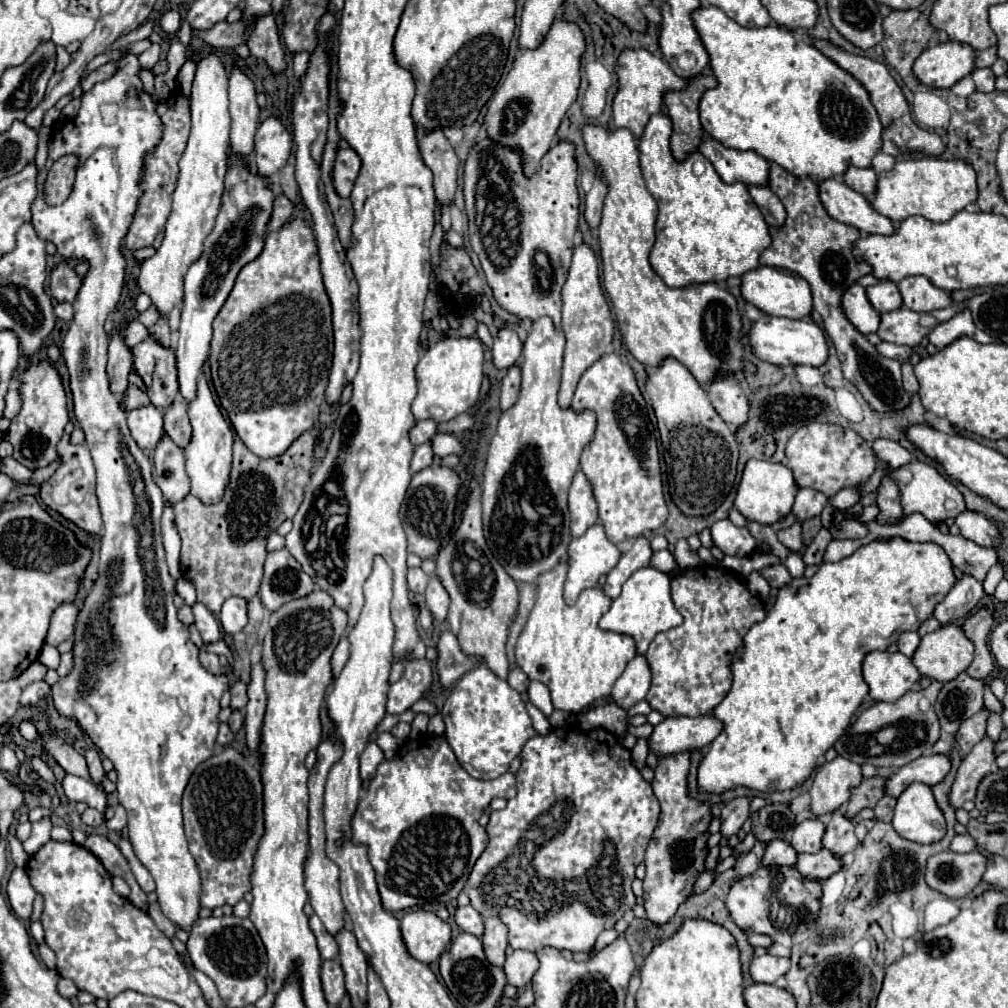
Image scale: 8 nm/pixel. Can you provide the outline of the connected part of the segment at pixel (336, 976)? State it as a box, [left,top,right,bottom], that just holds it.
[321,960,345,1006]

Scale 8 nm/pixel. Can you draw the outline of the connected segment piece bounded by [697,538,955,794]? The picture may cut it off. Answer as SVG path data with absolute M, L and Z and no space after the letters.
M891 538L887 542L871 542L867 546L861 546L857 552L853 552L849 558L843 558L839 562L821 562L819 570L811 578L793 578L787 586L783 586L777 594L775 606L769 610L767 618L763 622L757 622L751 626L751 630L743 636L741 648L735 652L733 662L731 662L731 674L733 674L733 686L729 694L711 710L711 716L723 722L721 734L711 742L707 752L703 754L703 760L699 762L697 768L697 788L703 794L723 794L727 790L733 790L737 786L745 786L749 790L757 790L761 794L771 794L771 792L785 792L801 786L813 772L817 758L823 756L835 742L837 738L847 730L851 724L851 718L863 698L869 694L869 686L865 686L865 680L861 678L861 658L869 650L887 650L889 644L893 644L901 628L903 632L917 630L929 616L933 616L933 606L945 598L945 594L953 588L955 574L953 574L953 564L949 562L949 556L941 546L933 542L925 544L913 544L903 538Z

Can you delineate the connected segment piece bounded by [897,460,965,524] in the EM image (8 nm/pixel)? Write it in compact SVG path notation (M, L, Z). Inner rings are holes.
M915 460L907 464L907 468L911 470L913 478L907 484L897 482L901 488L901 506L907 516L919 512L929 522L939 524L949 516L957 516L965 510L961 492L949 480L945 480L933 466ZM945 500L955 500L959 510L949 512L945 508Z

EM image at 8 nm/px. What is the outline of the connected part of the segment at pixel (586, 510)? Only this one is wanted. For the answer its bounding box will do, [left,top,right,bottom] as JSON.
[569,470,597,538]

